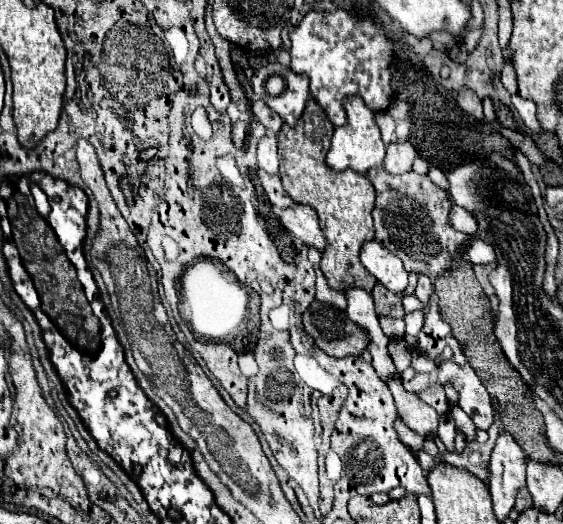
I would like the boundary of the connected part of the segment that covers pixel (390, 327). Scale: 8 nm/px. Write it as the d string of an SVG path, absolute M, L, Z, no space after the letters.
M380 316L380 326L384 330L384 334L392 340L400 340L405 334L405 322L403 318L386 318L386 316Z

